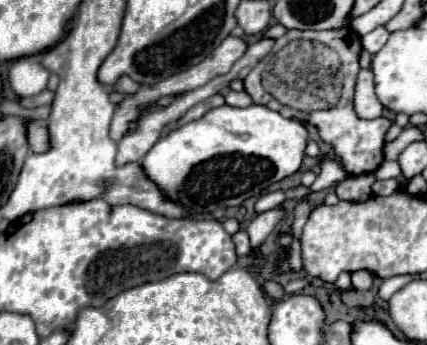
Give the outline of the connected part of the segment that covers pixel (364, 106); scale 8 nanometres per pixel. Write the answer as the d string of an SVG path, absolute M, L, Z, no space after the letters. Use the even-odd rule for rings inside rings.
M360 69L358 73L354 109L360 119L378 119L384 115L384 105L374 93L374 73L370 69Z

